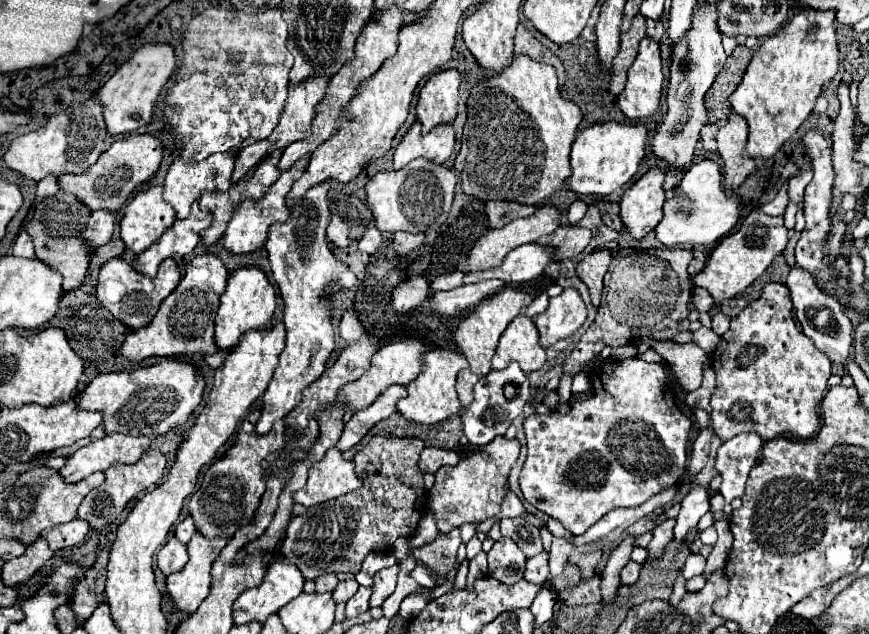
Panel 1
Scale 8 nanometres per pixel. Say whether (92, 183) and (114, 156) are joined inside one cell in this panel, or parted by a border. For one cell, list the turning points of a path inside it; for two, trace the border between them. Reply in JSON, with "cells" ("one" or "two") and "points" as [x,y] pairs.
{"cells":"one","points":[[91,180]]}

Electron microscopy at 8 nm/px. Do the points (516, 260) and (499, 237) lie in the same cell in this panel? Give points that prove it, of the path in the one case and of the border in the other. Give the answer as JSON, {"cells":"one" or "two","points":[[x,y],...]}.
{"cells":"two","points":[[470,273],[495,268],[502,263],[502,260],[514,248],[537,242]]}

